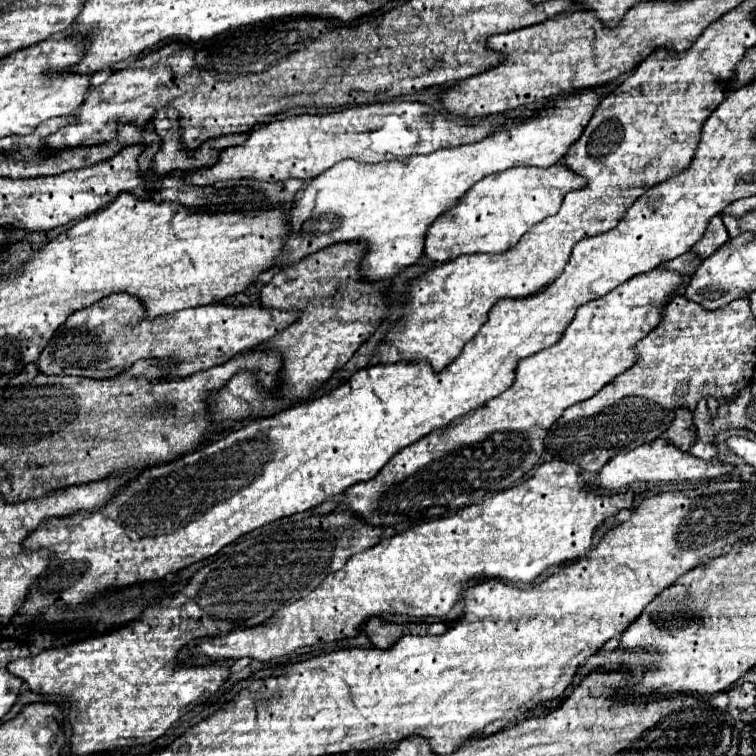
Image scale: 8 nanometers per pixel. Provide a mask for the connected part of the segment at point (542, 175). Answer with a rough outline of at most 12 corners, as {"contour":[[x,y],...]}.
{"contour":[[562,162],[482,178],[424,254],[510,250],[586,178]]}

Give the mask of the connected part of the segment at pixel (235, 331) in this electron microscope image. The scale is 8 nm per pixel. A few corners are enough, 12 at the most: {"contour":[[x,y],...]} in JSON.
{"contour":[[136,296],[68,316],[38,368],[176,376],[268,342],[298,314],[210,304],[146,318]]}

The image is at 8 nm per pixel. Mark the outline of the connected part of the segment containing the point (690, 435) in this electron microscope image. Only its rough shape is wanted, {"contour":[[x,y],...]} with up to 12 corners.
{"contour":[[678,410],[666,430],[674,446],[690,450],[698,440],[692,410]]}

